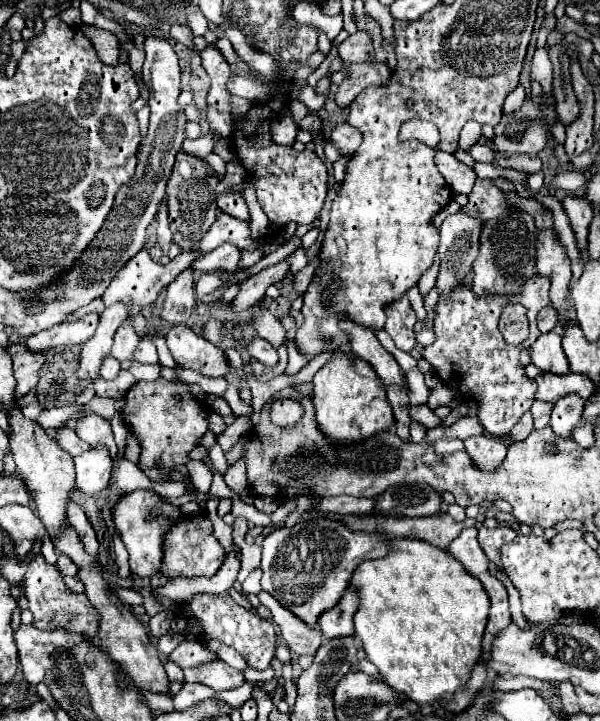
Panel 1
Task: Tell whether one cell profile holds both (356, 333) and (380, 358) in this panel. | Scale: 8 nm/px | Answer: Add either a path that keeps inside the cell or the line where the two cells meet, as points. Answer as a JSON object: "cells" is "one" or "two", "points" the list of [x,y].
{"cells":"one","points":[[371,345]]}

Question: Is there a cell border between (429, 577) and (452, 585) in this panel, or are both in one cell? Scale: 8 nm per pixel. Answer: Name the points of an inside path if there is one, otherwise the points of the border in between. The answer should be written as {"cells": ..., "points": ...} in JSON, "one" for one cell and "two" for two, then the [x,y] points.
{"cells":"one","points":[[440,580]]}

